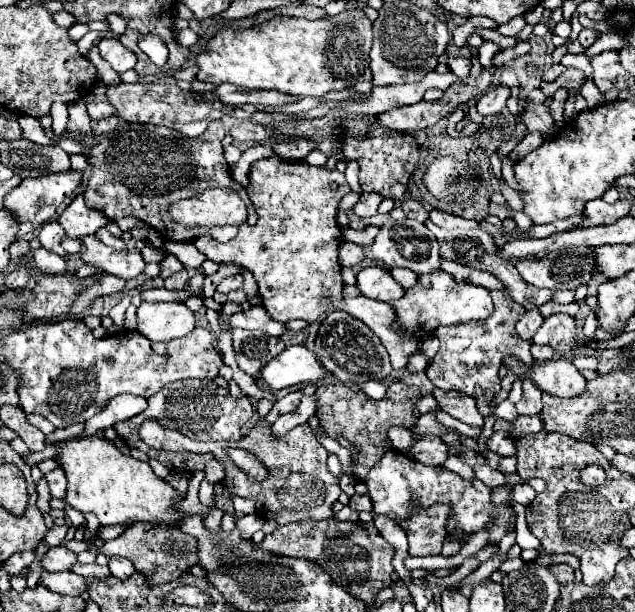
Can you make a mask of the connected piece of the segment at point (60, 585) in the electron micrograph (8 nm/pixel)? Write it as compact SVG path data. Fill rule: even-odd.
M44 571L40 577L40 583L60 595L82 595L88 591L86 579L72 571L58 571L58 573Z

